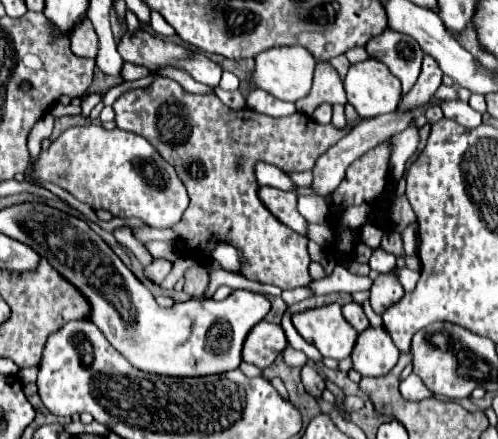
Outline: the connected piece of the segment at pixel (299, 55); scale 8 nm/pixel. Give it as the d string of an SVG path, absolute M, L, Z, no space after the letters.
M283 46L283 48L269 48L267 52L261 52L255 56L255 68L253 76L247 82L249 90L265 90L271 96L287 102L297 102L299 98L305 98L311 90L311 80L315 72L315 58L299 46Z

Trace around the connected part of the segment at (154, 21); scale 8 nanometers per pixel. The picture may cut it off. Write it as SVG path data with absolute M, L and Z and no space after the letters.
M151 12L151 28L153 28L159 36L165 36L165 38L175 36L175 30L163 20L163 16L159 16L159 12Z

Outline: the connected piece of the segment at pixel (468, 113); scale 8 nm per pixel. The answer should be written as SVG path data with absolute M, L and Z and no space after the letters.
M461 100L441 102L441 110L443 110L445 118L451 118L465 128L477 128L481 124L481 114L477 110L473 110L467 102L461 102Z

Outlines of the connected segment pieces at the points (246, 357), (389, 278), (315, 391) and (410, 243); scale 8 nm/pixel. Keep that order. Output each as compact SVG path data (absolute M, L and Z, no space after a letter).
M262 320L251 328L251 336L247 336L247 342L243 342L243 362L255 364L257 368L267 368L285 348L287 340L283 328Z
M379 274L369 290L369 300L375 314L383 314L391 304L397 304L403 298L403 294L403 286L393 274Z
M309 364L303 366L303 370L301 370L301 382L303 382L305 390L313 398L321 398L323 390L325 390L325 380L319 376L319 372L313 366L309 366Z
M417 224L407 226L407 228L401 232L401 238L403 238L405 252L407 252L409 256L417 256L417 250L419 250L419 232L417 232Z

